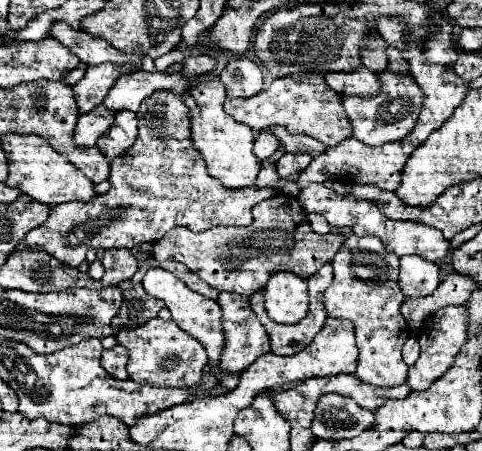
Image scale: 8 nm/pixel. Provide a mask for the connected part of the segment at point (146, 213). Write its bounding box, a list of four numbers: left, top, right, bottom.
[16,91,278,267]

